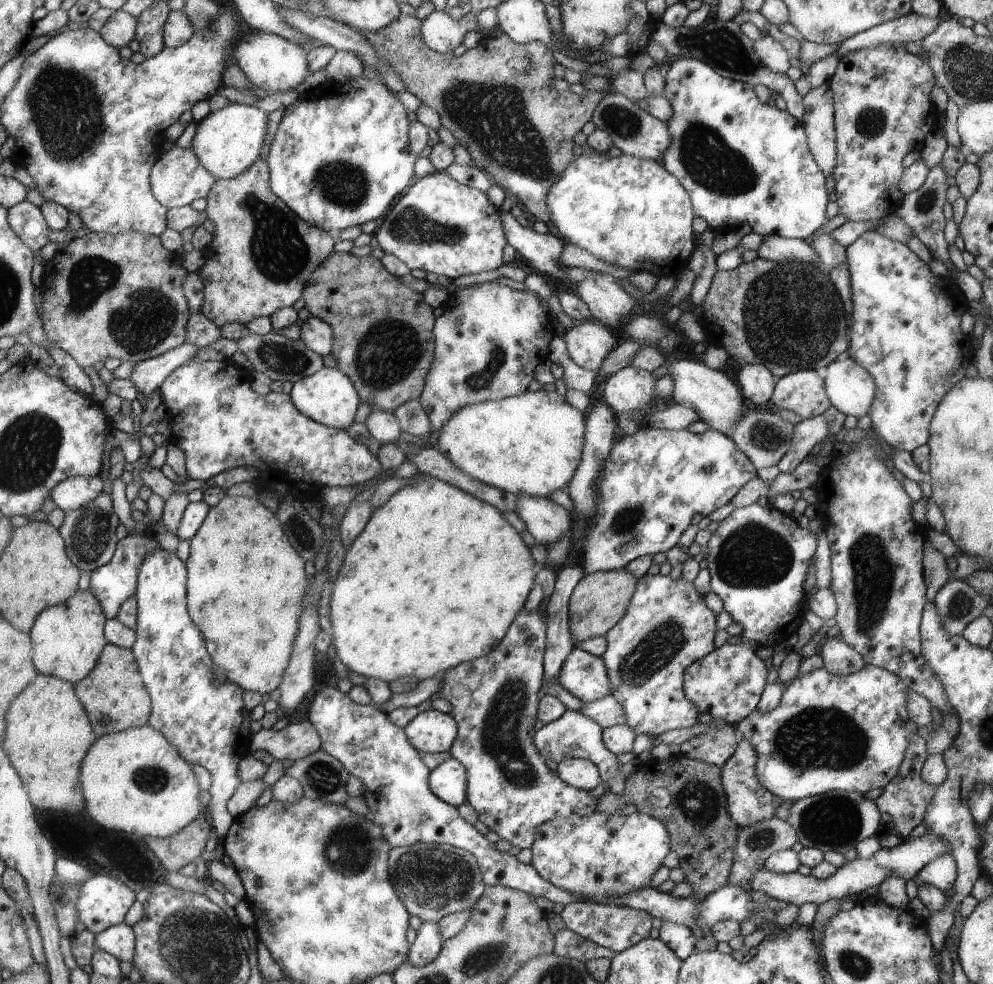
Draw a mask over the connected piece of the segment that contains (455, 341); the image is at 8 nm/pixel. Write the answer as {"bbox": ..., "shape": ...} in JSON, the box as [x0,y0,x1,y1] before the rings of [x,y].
{"bbox":[418,280,555,432],"shape":[[[500,280],[498,282],[487,281],[484,283],[476,283],[475,285],[467,287],[452,287],[449,299],[444,305],[443,314],[438,317],[437,326],[433,331],[434,336],[437,337],[436,358],[433,360],[433,364],[429,368],[425,390],[422,391],[422,394],[418,398],[420,404],[422,404],[422,408],[424,408],[424,412],[428,414],[428,418],[430,419],[430,428],[432,428],[431,432],[442,432],[442,427],[444,427],[446,423],[449,423],[450,420],[454,418],[454,415],[456,415],[457,412],[460,412],[462,408],[466,408],[468,404],[478,404],[489,400],[502,400],[511,396],[521,395],[524,390],[528,390],[526,386],[528,386],[528,384],[534,380],[536,366],[538,366],[540,362],[546,362],[546,360],[548,360],[548,352],[550,352],[548,344],[550,344],[550,340],[552,340],[550,336],[552,336],[552,332],[554,332],[554,327],[555,326],[550,324],[548,314],[544,312],[542,304],[540,304],[538,294],[532,294],[532,291],[519,285]]]}

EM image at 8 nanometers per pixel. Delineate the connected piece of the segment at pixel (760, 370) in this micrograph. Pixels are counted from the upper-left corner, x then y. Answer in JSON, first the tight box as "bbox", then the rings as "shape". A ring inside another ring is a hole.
{"bbox":[733,364,774,404],"shape":[[[746,364],[746,366],[736,367],[733,377],[740,386],[742,393],[754,404],[766,404],[772,399],[774,390],[774,378],[766,365]]]}

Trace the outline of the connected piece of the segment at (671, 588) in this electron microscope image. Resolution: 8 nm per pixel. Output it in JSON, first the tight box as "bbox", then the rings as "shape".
{"bbox":[601,575,718,736],"shape":[[[642,575],[638,577],[637,591],[629,603],[625,618],[605,634],[607,647],[601,658],[609,668],[613,682],[613,695],[625,708],[626,724],[635,732],[658,736],[666,731],[692,728],[698,724],[701,709],[685,693],[685,671],[690,664],[702,660],[716,648],[716,620],[718,616],[706,606],[704,596],[694,588],[693,582],[680,577],[672,580],[670,575]]]}

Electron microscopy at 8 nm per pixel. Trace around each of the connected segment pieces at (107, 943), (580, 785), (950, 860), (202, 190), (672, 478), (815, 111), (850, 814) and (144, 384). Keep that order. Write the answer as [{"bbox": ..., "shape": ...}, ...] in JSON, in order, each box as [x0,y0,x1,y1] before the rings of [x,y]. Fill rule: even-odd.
[{"bbox":[97,923,136,962],"shape":[[[122,923],[101,932],[97,935],[97,946],[104,948],[121,961],[133,962],[136,946],[134,925]]]},{"bbox":[552,758,602,791],"shape":[[[569,758],[552,766],[566,784],[578,790],[590,791],[602,781],[599,768],[586,759]]]},{"bbox":[915,854,957,892],"shape":[[[945,854],[938,856],[932,863],[928,863],[922,868],[920,874],[915,876],[915,882],[932,884],[943,892],[955,886],[957,876],[957,861],[951,854]]]},{"bbox":[151,144,218,210],"shape":[[[176,144],[162,153],[162,158],[154,164],[151,178],[154,196],[168,210],[190,205],[198,198],[206,198],[218,179],[202,166],[192,147],[184,149]]]},{"bbox":[538,426,757,575],"shape":[[[640,426],[634,434],[624,435],[608,454],[602,464],[598,482],[594,486],[596,492],[596,506],[594,516],[586,518],[582,528],[582,538],[578,538],[578,512],[573,508],[568,510],[570,516],[570,532],[560,536],[560,540],[548,544],[546,547],[546,562],[538,563],[540,568],[548,566],[558,573],[566,564],[574,562],[582,568],[585,575],[596,571],[618,570],[625,568],[639,556],[646,554],[666,553],[672,546],[678,544],[684,530],[692,524],[694,514],[710,514],[712,510],[725,504],[732,503],[738,491],[757,477],[757,466],[736,444],[721,432],[716,432],[712,427],[706,432],[692,433],[688,429],[670,430],[657,429],[652,426]],[[580,540],[584,544],[578,552],[574,546]]]},{"bbox":[801,81,837,176],"shape":[[[830,81],[810,89],[803,96],[803,104],[806,112],[801,125],[808,136],[809,148],[825,176],[833,176],[837,163],[837,146],[834,94]]]},{"bbox":[786,790,882,854],"shape":[[[843,790],[807,796],[788,806],[790,816],[786,821],[794,826],[798,841],[805,847],[818,847],[823,853],[832,851],[843,854],[855,848],[861,840],[875,834],[882,818],[873,800],[864,798],[864,794]]]},{"bbox":[131,341,198,400],"shape":[[[186,341],[184,344],[165,352],[164,355],[136,363],[131,379],[134,380],[137,394],[142,393],[148,400],[162,386],[168,375],[175,368],[184,365],[184,362],[188,362],[190,358],[194,358],[196,352],[198,352],[198,347]]]}]

